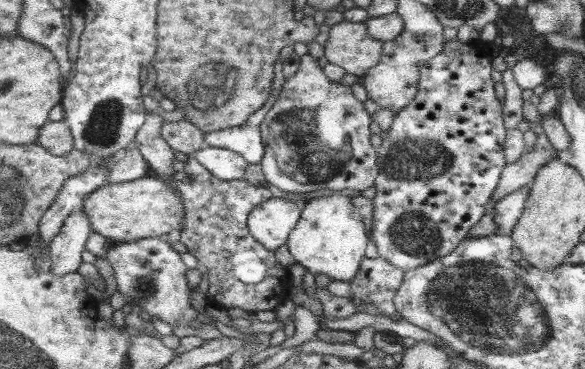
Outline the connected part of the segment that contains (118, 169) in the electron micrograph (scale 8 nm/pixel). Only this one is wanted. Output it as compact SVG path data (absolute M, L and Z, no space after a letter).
M140 149L128 150L122 153L112 165L108 184L122 184L137 181L151 175L148 161Z

